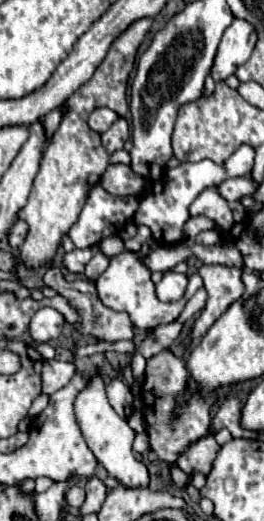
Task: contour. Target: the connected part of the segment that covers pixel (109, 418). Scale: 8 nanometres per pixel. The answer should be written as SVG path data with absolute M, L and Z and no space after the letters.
M99 369L87 381L87 385L79 391L79 395L75 399L75 417L77 417L79 429L89 445L89 449L93 451L97 461L107 469L107 473L111 477L115 477L127 489L137 489L137 487L149 485L147 467L133 455L133 449L131 449L135 431L109 405L107 395L105 395L105 377L99 373Z

